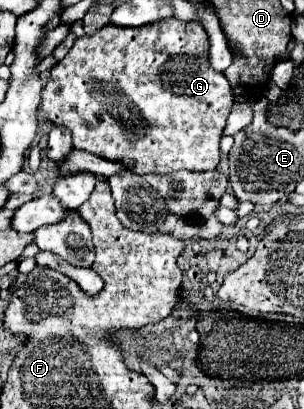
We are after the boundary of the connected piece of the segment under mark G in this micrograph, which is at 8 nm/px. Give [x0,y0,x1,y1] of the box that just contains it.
[42,18,234,174]

